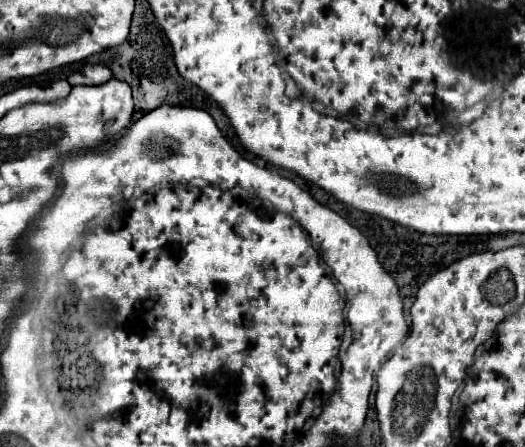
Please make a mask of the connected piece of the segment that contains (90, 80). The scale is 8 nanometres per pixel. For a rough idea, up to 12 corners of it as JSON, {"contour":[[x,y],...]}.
{"contour":[[86,65],[68,75],[70,85],[102,85],[112,79],[106,65]]}

